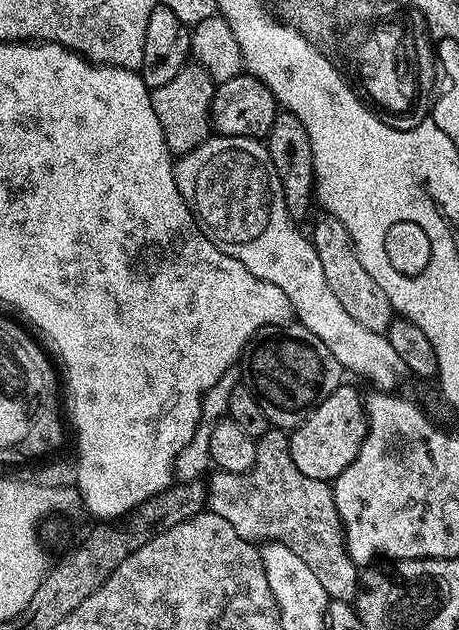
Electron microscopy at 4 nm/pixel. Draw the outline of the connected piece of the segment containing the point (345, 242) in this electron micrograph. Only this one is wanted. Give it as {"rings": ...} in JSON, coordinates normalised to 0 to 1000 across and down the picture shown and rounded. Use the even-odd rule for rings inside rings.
{"rings":[[[704,341],[697,346],[697,351],[673,363],[673,375],[691,406],[699,410],[699,425],[708,429],[708,443],[725,460],[725,468],[734,468],[743,487],[752,487],[752,494],[769,506],[778,506],[786,519],[815,529],[841,530],[852,516],[856,492],[839,462],[830,462],[830,456],[821,456],[821,448],[808,441],[804,430],[786,424],[786,411],[778,411],[778,398],[769,392],[756,362],[732,344]]]}

